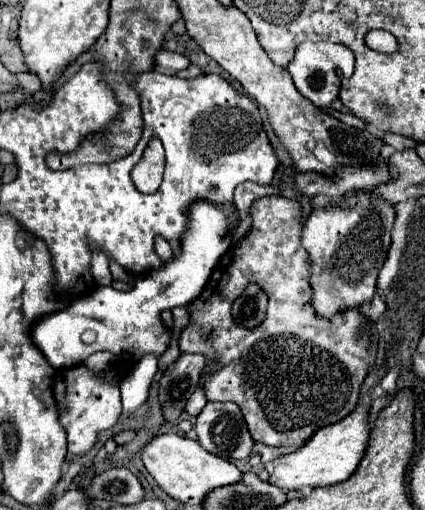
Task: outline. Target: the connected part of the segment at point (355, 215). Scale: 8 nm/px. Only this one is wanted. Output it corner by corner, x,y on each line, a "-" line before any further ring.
352,191
356,205
350,207
318,207
304,223
302,245
310,253
314,309
322,317
332,317
350,307
362,307
376,289
376,277
384,265
390,233
394,227
394,205
370,191

